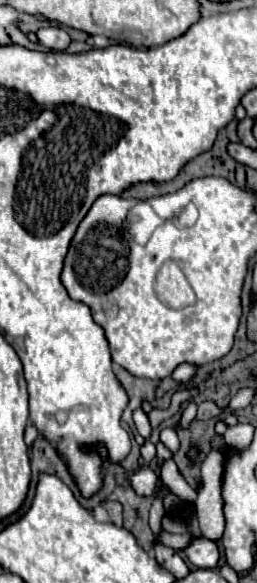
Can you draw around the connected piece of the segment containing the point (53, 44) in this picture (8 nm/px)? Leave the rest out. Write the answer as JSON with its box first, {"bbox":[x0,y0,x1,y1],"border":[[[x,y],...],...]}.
{"bbox":[36,27,70,51],"border":[[[42,27],[36,31],[36,37],[44,47],[54,51],[64,51],[70,43],[70,37],[62,27]]]}

